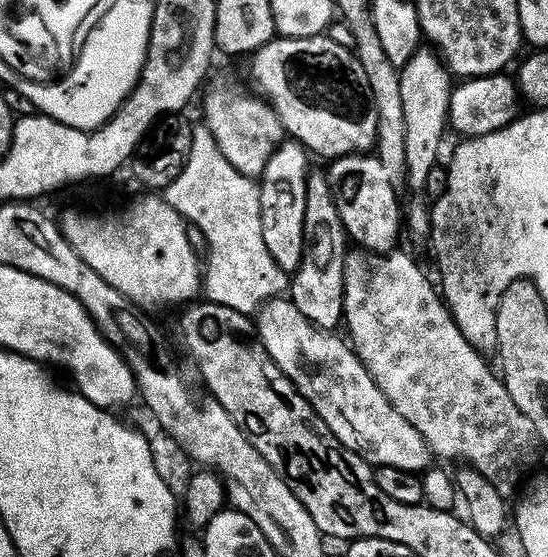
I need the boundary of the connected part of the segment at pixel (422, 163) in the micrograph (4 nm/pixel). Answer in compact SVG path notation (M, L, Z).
M419 47L411 59L400 66L401 83L399 97L403 99L403 113L407 127L405 166L409 181L417 187L424 186L427 171L438 164L441 153L441 136L447 133L449 123L449 100L453 94L454 78L441 54L432 48Z

